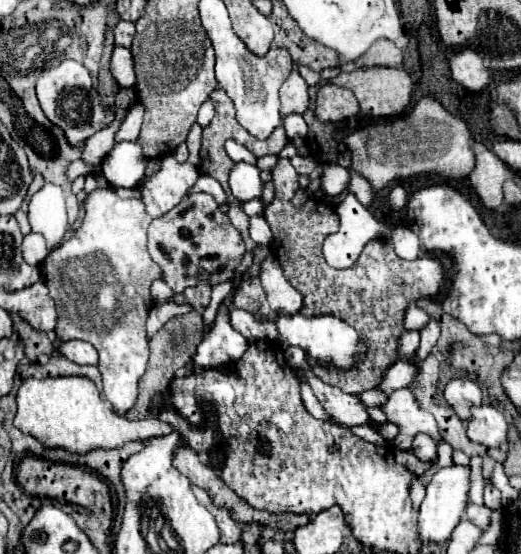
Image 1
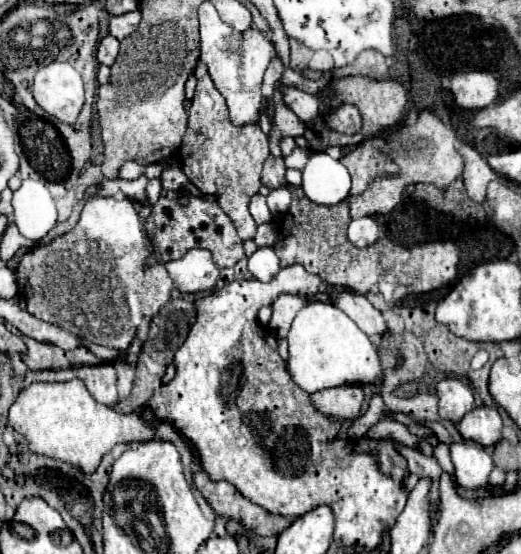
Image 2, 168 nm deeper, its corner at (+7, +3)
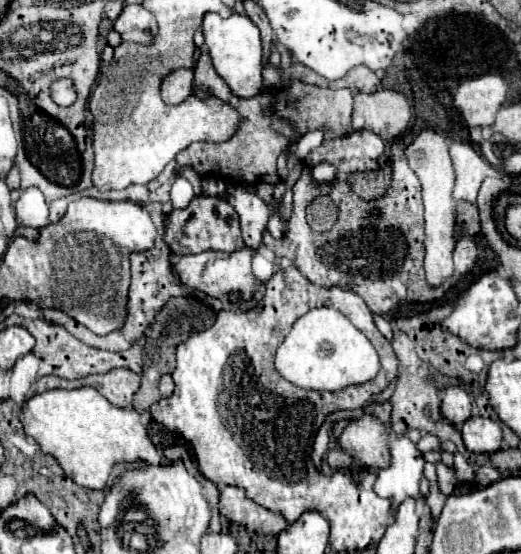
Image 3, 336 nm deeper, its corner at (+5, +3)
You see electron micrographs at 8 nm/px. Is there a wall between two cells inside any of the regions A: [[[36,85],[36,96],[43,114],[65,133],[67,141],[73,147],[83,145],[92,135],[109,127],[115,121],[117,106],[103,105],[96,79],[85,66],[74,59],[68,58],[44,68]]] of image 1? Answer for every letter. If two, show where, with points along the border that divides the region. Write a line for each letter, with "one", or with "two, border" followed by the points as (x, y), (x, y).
A: one

